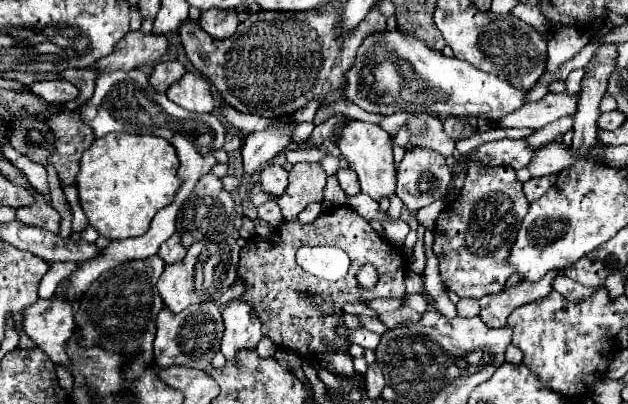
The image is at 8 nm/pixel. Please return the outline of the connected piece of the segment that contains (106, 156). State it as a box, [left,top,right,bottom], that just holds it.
[76,133,180,241]

